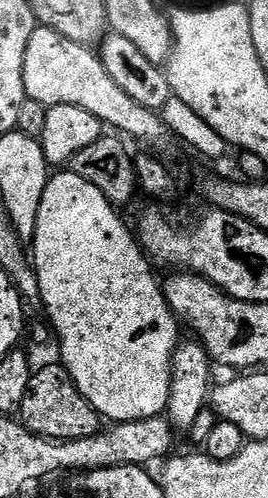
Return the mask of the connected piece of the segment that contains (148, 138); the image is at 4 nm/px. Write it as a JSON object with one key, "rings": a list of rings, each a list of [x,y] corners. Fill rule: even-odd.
{"rings":[[[35,26],[32,38],[28,41],[28,53],[24,53],[24,89],[27,99],[40,101],[47,108],[76,105],[79,109],[88,109],[88,113],[92,113],[92,117],[96,117],[107,128],[123,136],[131,135],[155,147],[150,148],[155,152],[172,150],[176,140],[161,114],[144,109],[144,105],[132,101],[132,97],[128,97],[128,93],[124,93],[124,89],[112,81],[101,58],[90,51],[93,50],[87,44],[72,41],[56,33],[56,29]]]}

